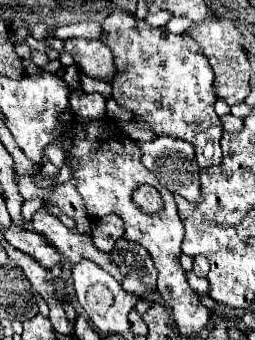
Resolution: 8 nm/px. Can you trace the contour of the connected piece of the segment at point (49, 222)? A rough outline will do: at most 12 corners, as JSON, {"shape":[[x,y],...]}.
{"shape":[[47,206],[33,216],[43,234],[73,264],[91,260],[123,282],[111,254],[91,236],[65,228]]}

